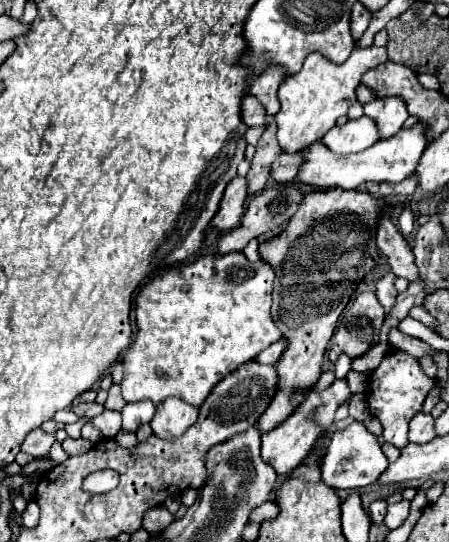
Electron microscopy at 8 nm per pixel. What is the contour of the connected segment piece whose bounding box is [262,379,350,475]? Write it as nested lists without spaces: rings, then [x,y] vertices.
[[[336,379],[324,391],[310,391],[310,395],[306,395],[306,399],[296,407],[296,411],[288,419],[284,419],[278,427],[274,427],[272,431],[266,431],[262,435],[262,457],[264,457],[264,461],[268,465],[272,465],[278,475],[294,471],[312,453],[316,441],[328,433],[328,429],[332,427],[336,409],[340,405],[344,405],[348,401],[348,397],[350,397],[350,389],[348,389],[344,379]]]

